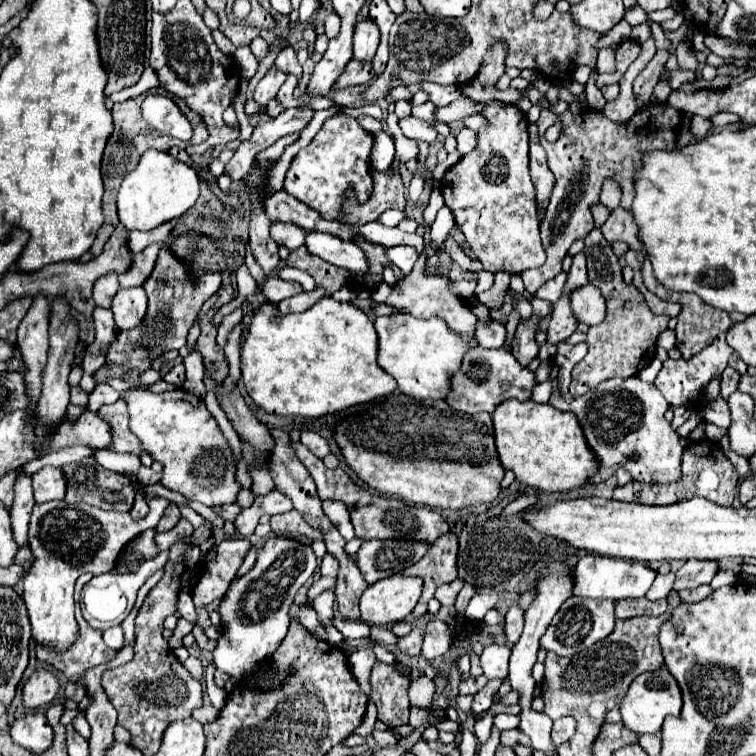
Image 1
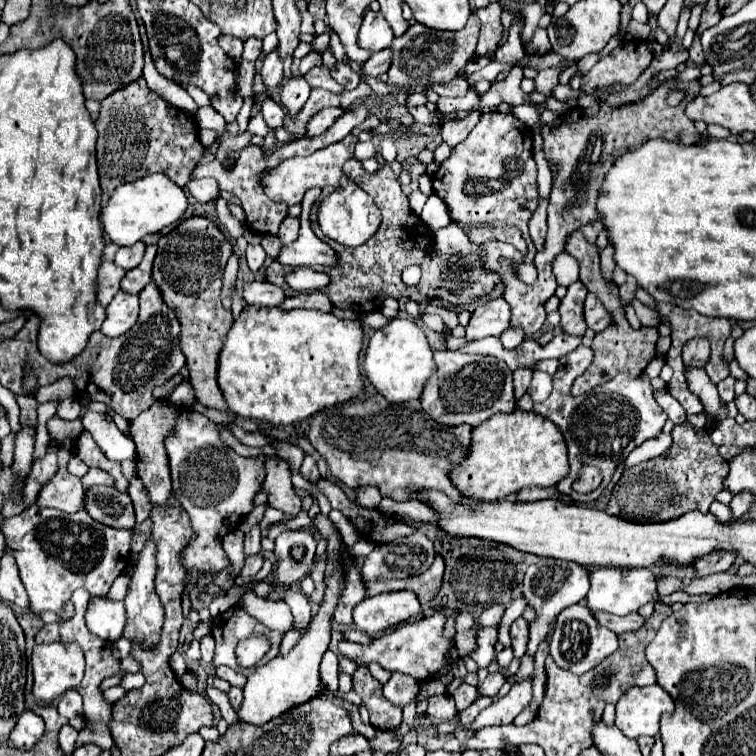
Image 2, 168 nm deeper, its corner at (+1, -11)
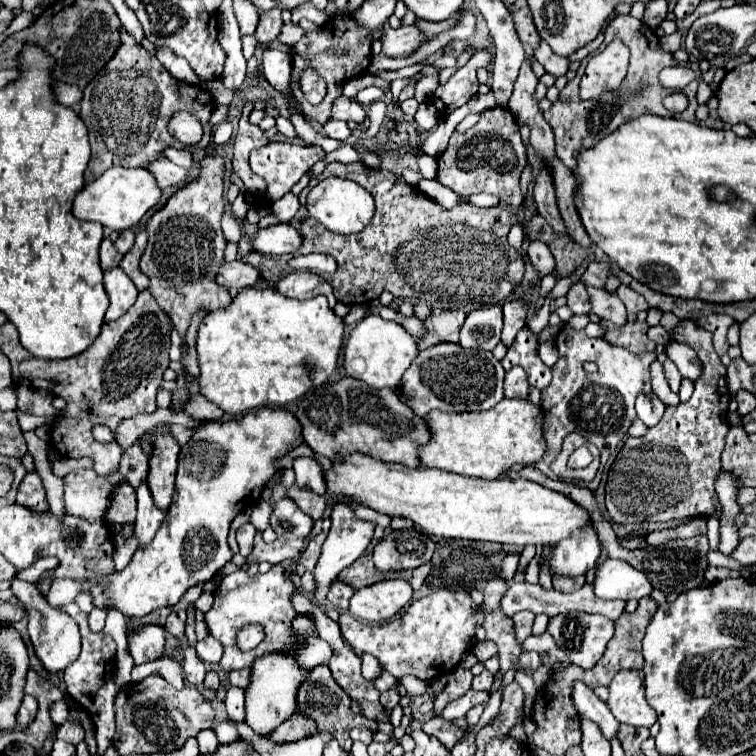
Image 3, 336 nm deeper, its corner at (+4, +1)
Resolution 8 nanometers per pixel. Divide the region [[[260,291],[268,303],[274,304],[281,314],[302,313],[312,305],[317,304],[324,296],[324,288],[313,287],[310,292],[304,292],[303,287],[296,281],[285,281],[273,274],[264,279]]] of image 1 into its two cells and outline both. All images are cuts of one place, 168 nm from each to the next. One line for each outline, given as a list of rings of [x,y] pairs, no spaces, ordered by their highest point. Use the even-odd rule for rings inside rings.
[[[273,274],[264,279],[264,283],[260,286],[260,291],[265,295],[268,303],[279,304],[283,299],[294,297],[298,293],[304,292],[303,287],[296,281],[285,281]]]
[[[319,286],[313,288],[310,292],[298,293],[294,297],[283,299],[283,301],[275,306],[281,314],[285,315],[307,311],[307,309],[317,304],[317,301],[321,300],[324,296],[324,288],[319,288]]]

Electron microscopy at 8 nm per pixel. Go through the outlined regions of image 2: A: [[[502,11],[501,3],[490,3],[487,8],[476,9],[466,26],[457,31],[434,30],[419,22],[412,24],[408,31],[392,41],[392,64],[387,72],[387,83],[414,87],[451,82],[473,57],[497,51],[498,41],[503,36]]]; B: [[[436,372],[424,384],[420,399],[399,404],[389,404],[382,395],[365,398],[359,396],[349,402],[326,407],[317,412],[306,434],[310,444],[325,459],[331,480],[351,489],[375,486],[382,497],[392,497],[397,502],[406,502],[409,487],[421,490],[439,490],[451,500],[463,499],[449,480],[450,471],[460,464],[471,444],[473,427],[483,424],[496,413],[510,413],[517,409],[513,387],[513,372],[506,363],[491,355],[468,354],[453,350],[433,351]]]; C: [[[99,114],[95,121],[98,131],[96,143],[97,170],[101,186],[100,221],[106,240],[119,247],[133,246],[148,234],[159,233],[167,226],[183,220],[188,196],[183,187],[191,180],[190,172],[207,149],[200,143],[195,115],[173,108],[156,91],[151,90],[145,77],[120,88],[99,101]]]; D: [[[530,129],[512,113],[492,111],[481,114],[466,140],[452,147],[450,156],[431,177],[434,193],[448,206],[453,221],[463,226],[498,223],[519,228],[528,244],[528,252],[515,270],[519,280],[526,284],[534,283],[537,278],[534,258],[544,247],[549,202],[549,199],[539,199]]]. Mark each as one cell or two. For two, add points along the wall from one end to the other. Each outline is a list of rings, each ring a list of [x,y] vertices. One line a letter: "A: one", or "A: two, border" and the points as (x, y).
A: two, border (473, 15), (480, 22), (475, 49), (476, 55)
B: two, border (419, 399), (421, 408), (439, 423), (444, 425), (467, 423), (472, 427)
C: two, border (182, 187), (162, 172), (149, 173), (133, 180), (126, 180), (118, 185), (101, 207)
D: two, border (539, 199), (538, 205), (528, 221), (528, 233), (536, 251)

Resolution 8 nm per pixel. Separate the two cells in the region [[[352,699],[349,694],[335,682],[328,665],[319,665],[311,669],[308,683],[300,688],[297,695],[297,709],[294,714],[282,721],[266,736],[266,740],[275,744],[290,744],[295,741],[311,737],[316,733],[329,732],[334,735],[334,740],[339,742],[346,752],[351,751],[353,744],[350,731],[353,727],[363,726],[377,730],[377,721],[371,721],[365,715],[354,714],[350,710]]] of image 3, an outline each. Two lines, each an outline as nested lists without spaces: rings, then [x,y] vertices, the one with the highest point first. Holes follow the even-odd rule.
[[[319,665],[312,668],[308,683],[304,683],[297,695],[297,709],[316,720],[317,725],[319,725],[317,733],[329,732],[333,734],[334,740],[337,740],[346,752],[352,749],[354,740],[350,737],[350,731],[353,727],[363,726],[372,731],[378,729],[377,721],[371,721],[362,714],[354,714],[350,710],[351,702],[352,699],[349,694],[335,682],[328,665]]]
[[[296,709],[294,714],[282,721],[282,724],[277,725],[266,736],[266,740],[275,744],[290,744],[315,735],[318,727],[319,725],[316,720],[313,720],[313,717]]]

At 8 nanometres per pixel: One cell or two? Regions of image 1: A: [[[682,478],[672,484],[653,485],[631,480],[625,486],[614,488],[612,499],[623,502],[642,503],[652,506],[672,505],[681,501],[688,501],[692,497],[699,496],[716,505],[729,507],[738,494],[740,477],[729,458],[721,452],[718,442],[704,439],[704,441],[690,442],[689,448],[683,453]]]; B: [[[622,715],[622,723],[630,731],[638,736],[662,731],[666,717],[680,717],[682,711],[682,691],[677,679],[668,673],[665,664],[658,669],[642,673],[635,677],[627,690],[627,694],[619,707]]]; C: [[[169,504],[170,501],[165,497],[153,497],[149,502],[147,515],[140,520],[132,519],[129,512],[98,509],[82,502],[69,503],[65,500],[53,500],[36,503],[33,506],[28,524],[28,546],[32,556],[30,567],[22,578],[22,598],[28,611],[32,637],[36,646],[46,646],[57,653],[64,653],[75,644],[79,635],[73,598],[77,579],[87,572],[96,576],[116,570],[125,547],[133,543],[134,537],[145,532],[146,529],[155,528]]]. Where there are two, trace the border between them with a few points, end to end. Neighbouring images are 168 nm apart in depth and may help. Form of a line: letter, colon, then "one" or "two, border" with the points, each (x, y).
A: one
B: one
C: one

